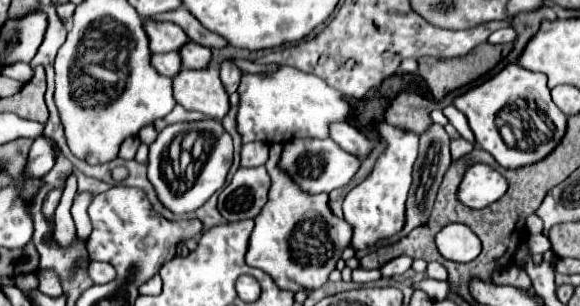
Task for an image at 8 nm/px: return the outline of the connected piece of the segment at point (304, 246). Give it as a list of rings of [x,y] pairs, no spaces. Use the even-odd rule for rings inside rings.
[[[273,144],[269,150],[267,172],[271,178],[269,200],[255,218],[255,228],[249,238],[247,264],[265,270],[279,288],[283,290],[317,290],[335,270],[337,260],[345,248],[351,246],[353,226],[333,214],[329,208],[327,194],[307,194],[303,192],[291,176],[279,168],[279,158],[283,144]]]

